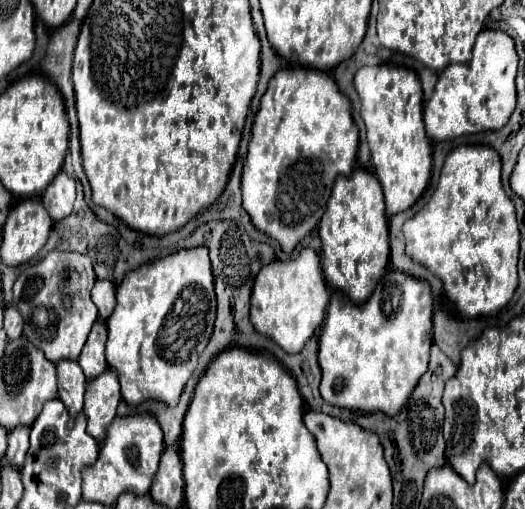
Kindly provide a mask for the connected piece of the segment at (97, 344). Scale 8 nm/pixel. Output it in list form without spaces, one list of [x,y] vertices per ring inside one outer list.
[[[96,321],[90,335],[88,335],[88,341],[82,349],[82,355],[78,359],[84,375],[88,377],[88,381],[92,377],[98,377],[100,373],[104,373],[104,369],[108,369],[108,363],[106,363],[106,357],[104,357],[104,349],[106,349],[106,337],[108,337],[108,329],[106,329],[106,323],[104,321]]]

